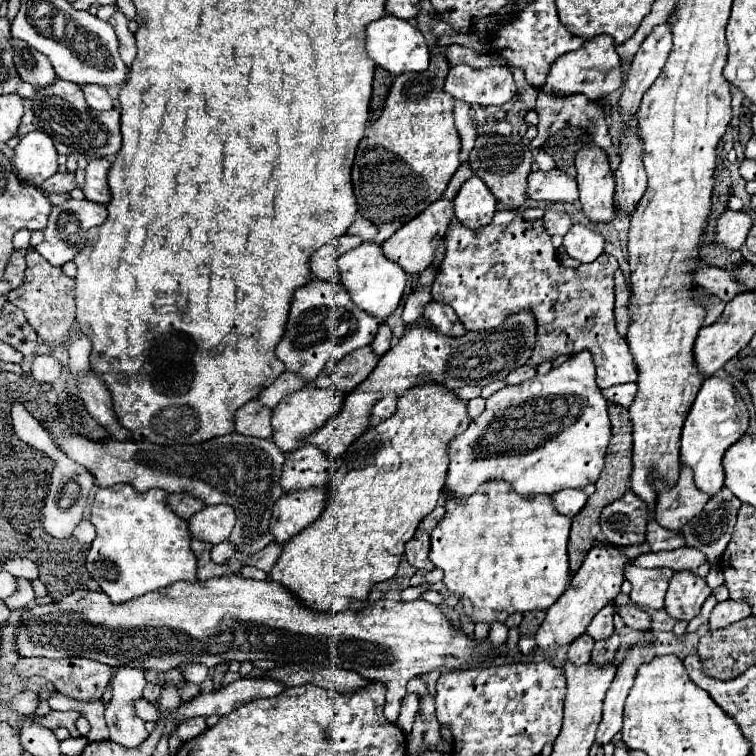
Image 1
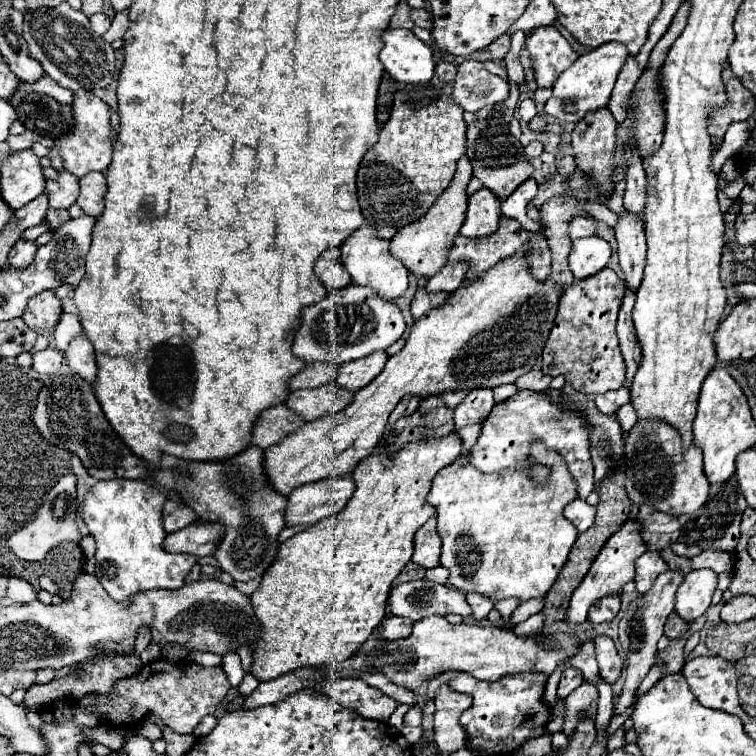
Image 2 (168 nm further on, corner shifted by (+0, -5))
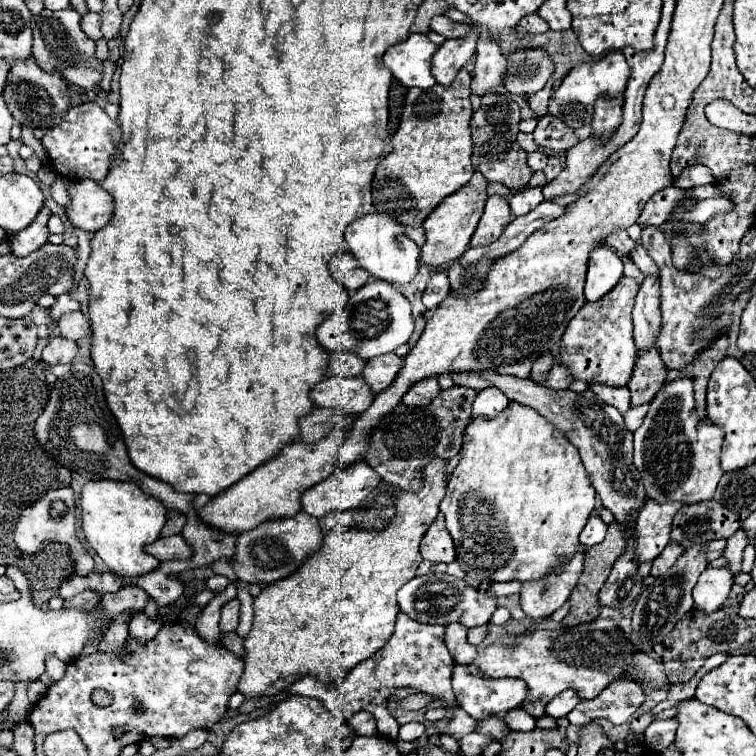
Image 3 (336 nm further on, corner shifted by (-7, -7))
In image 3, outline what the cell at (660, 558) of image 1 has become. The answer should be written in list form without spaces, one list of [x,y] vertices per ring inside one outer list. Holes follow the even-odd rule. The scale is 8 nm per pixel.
[[[737,530],[735,536],[731,536],[727,540],[727,548],[725,548],[725,558],[729,560],[729,570],[735,574],[741,570],[741,562],[743,562],[743,550],[749,544],[749,536],[743,530]]]

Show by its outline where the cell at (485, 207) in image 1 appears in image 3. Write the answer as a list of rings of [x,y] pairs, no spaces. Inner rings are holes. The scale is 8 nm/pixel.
[[[489,196],[487,204],[485,204],[485,212],[471,238],[471,246],[489,246],[503,234],[503,230],[507,228],[509,222],[511,222],[511,216],[509,216],[507,198]]]

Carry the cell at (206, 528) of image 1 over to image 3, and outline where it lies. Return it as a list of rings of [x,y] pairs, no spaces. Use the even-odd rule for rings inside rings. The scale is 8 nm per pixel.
[[[181,534],[159,538],[159,540],[151,542],[151,544],[145,546],[145,552],[151,554],[151,556],[155,556],[159,562],[167,562],[167,560],[189,560],[191,554],[193,554]]]

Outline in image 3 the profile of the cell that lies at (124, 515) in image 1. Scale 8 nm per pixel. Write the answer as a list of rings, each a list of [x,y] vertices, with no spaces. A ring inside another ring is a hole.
[[[91,480],[81,488],[81,528],[89,546],[99,558],[121,578],[149,574],[159,566],[159,560],[149,556],[143,546],[157,540],[165,526],[165,506],[139,490],[133,482],[121,480]]]

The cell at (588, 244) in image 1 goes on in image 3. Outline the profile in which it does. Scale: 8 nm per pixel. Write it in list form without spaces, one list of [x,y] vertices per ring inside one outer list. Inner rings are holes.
[[[599,246],[593,250],[587,270],[585,282],[585,300],[595,302],[601,300],[623,276],[623,262],[621,258],[607,246]]]

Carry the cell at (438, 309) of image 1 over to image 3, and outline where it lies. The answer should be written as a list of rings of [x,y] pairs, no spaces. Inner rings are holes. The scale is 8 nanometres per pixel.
[[[443,270],[435,272],[423,292],[423,304],[433,310],[441,304],[441,300],[449,294],[449,280],[447,280],[447,274]]]

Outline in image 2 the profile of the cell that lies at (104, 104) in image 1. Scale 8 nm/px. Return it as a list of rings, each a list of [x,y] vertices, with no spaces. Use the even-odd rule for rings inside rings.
[[[84,92],[78,94],[74,100],[74,118],[76,118],[76,128],[72,132],[74,138],[60,138],[56,140],[56,146],[60,148],[60,154],[64,158],[64,168],[82,178],[84,174],[98,170],[104,172],[110,162],[112,162],[112,142],[108,140],[110,134],[110,106],[100,100],[98,96],[94,96],[92,92]]]

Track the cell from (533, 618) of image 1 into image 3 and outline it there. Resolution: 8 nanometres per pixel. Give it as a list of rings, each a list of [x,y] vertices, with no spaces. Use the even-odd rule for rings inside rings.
[[[613,522],[609,524],[609,530],[607,530],[607,538],[599,544],[599,546],[593,546],[593,548],[587,548],[587,554],[585,554],[585,566],[583,566],[583,572],[579,576],[579,582],[577,586],[573,588],[571,592],[571,598],[569,598],[569,604],[571,604],[571,612],[569,616],[561,622],[563,626],[575,626],[575,624],[581,624],[581,622],[591,622],[599,616],[601,612],[601,604],[599,604],[599,590],[601,586],[605,584],[607,576],[611,574],[611,568],[613,568],[613,562],[623,554],[627,546],[627,540],[623,536],[623,530],[619,526],[619,522]]]

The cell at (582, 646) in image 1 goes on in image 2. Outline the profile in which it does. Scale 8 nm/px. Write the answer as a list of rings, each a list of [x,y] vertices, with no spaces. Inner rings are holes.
[[[568,666],[564,672],[562,672],[562,678],[560,678],[560,686],[558,686],[558,698],[566,698],[574,688],[578,688],[582,684],[582,672],[574,666]]]

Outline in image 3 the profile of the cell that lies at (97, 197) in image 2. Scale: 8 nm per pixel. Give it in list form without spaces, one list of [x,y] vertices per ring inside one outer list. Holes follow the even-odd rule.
[[[73,180],[67,186],[67,192],[69,204],[65,206],[65,212],[73,228],[97,232],[111,220],[113,198],[93,180]]]

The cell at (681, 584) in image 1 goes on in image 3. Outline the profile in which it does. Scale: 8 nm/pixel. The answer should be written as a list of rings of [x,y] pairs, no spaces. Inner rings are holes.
[[[707,568],[701,576],[697,586],[693,588],[695,608],[711,614],[723,606],[733,586],[733,574],[729,568]]]

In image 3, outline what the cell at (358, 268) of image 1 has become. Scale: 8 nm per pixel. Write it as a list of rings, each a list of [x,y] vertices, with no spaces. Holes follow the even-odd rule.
[[[369,212],[367,216],[357,218],[353,224],[345,228],[345,240],[347,250],[355,254],[361,268],[365,268],[373,278],[387,280],[395,286],[407,284],[415,278],[421,250],[411,238],[405,236],[405,226],[399,224],[395,218],[381,212]]]

